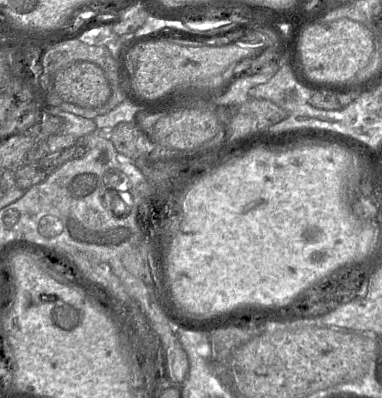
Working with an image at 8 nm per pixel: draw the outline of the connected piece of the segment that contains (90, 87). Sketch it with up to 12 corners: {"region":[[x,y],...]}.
{"region":[[77,61],[53,77],[64,102],[99,107],[111,96],[104,71]]}

